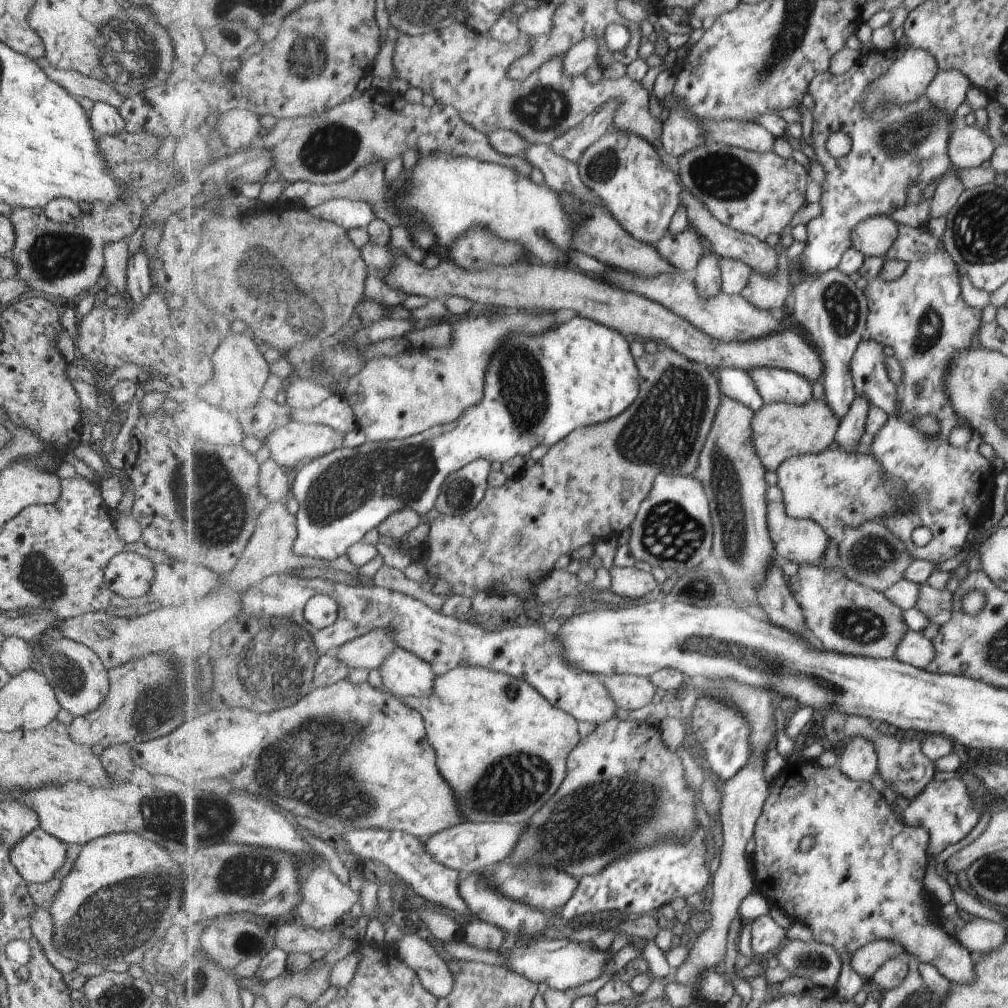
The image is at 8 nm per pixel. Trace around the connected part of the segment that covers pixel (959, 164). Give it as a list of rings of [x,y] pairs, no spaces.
[[[965,125],[950,135],[947,153],[955,169],[977,168],[987,164],[995,145],[985,130]]]

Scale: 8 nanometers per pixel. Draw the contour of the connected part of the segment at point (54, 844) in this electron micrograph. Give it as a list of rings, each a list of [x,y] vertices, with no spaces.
[[[37,826],[12,846],[8,857],[27,884],[38,885],[63,866],[65,845]]]

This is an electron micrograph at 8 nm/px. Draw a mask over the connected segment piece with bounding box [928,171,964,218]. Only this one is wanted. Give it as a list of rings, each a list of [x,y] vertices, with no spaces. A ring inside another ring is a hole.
[[[955,171],[944,174],[944,177],[938,179],[933,190],[928,218],[945,217],[947,211],[955,204],[957,197],[963,189],[964,187],[955,175]]]

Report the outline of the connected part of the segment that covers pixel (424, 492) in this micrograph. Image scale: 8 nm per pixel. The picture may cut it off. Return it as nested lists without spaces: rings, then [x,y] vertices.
[[[577,314],[539,336],[525,331],[511,333],[493,353],[482,401],[465,410],[455,422],[404,439],[366,440],[356,448],[339,448],[299,469],[292,485],[292,494],[299,502],[296,513],[298,535],[292,551],[326,565],[346,554],[350,546],[362,541],[369,530],[378,528],[397,510],[411,507],[420,516],[425,516],[435,508],[447,476],[459,472],[470,462],[485,459],[502,463],[515,456],[527,456],[539,444],[550,448],[574,430],[607,422],[623,414],[639,396],[639,374],[636,358],[633,358],[624,334],[589,317]]]

